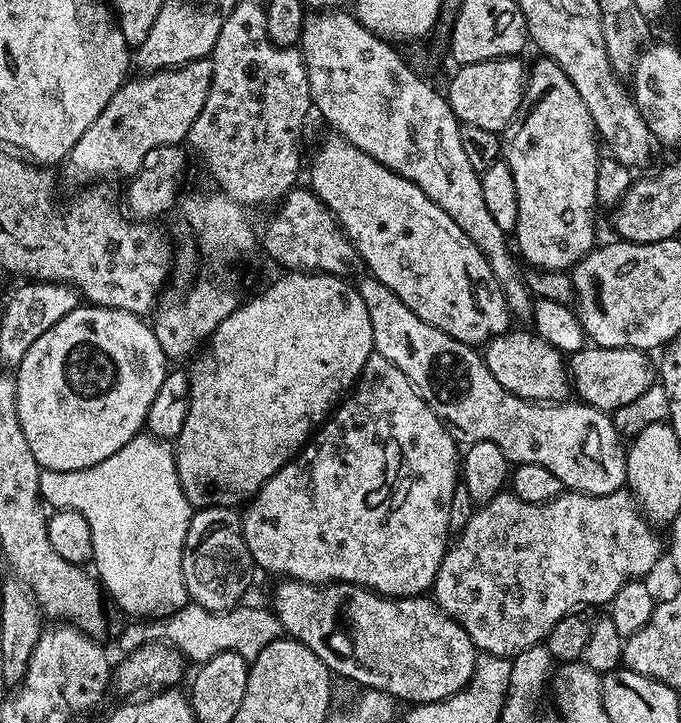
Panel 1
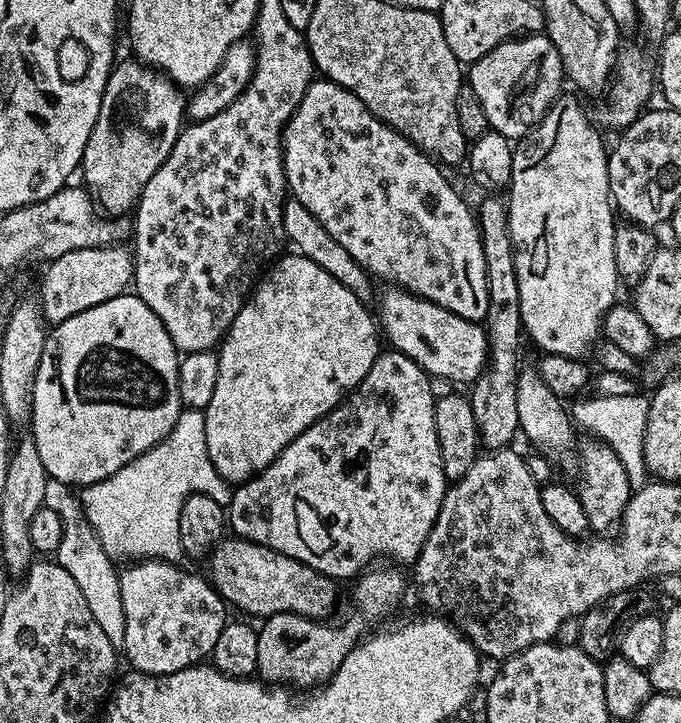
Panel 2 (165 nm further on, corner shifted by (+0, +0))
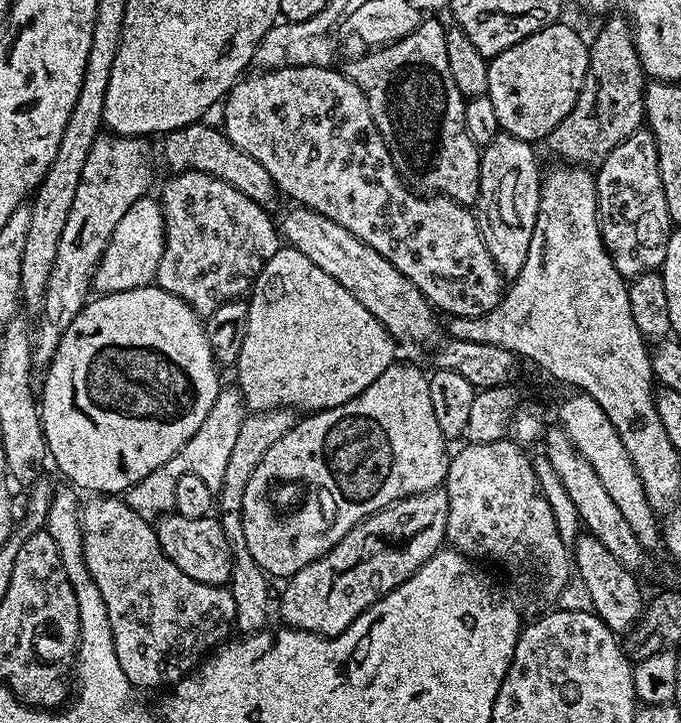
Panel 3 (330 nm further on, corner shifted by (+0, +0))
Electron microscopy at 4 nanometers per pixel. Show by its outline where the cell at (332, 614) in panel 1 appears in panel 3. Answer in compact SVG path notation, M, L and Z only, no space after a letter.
M165 514L155 521L158 546L182 570L182 574L190 574L194 582L203 584L227 585L231 578L232 551L230 542L222 530L219 519L215 515L202 518L182 518L175 514Z

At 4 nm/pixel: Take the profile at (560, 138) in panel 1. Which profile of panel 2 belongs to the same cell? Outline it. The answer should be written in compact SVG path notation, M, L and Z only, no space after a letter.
M561 94L549 106L548 112L540 119L539 124L531 132L520 137L518 143L512 149L514 166L512 167L512 182L510 191L507 193L509 196L506 196L506 203L508 205L508 233L512 239L514 266L518 274L518 290L520 291L520 301L522 302L522 322L524 323L527 339L529 341L532 339L541 348L539 351L549 356L584 358L584 355L588 352L588 347L590 347L590 352L593 345L597 343L596 336L598 338L601 335L604 316L618 300L618 297L616 297L616 284L619 285L621 279L614 266L614 230L618 220L614 215L610 182L608 181L609 149L606 147L606 144L604 148L604 140L600 135L602 135L601 129L594 126L589 113L588 116L584 113L583 106L574 97Z

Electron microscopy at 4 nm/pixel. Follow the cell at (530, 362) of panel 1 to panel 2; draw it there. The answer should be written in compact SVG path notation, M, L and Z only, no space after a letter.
M395 286L385 287L380 296L378 324L393 349L410 358L428 373L456 384L471 385L484 373L488 362L488 337L483 323L467 320L426 298Z

